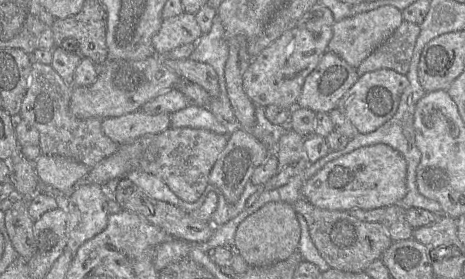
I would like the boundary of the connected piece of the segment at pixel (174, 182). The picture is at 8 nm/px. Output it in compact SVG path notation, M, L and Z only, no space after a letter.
M172 128L158 133L146 134L130 143L119 145L110 156L93 166L79 183L67 191L61 191L39 180L38 192L51 195L64 205L80 183L98 184L106 187L113 179L121 179L134 170L142 170L160 178L171 191L185 202L196 201L204 192L210 171L226 147L228 135L217 134L201 128Z

